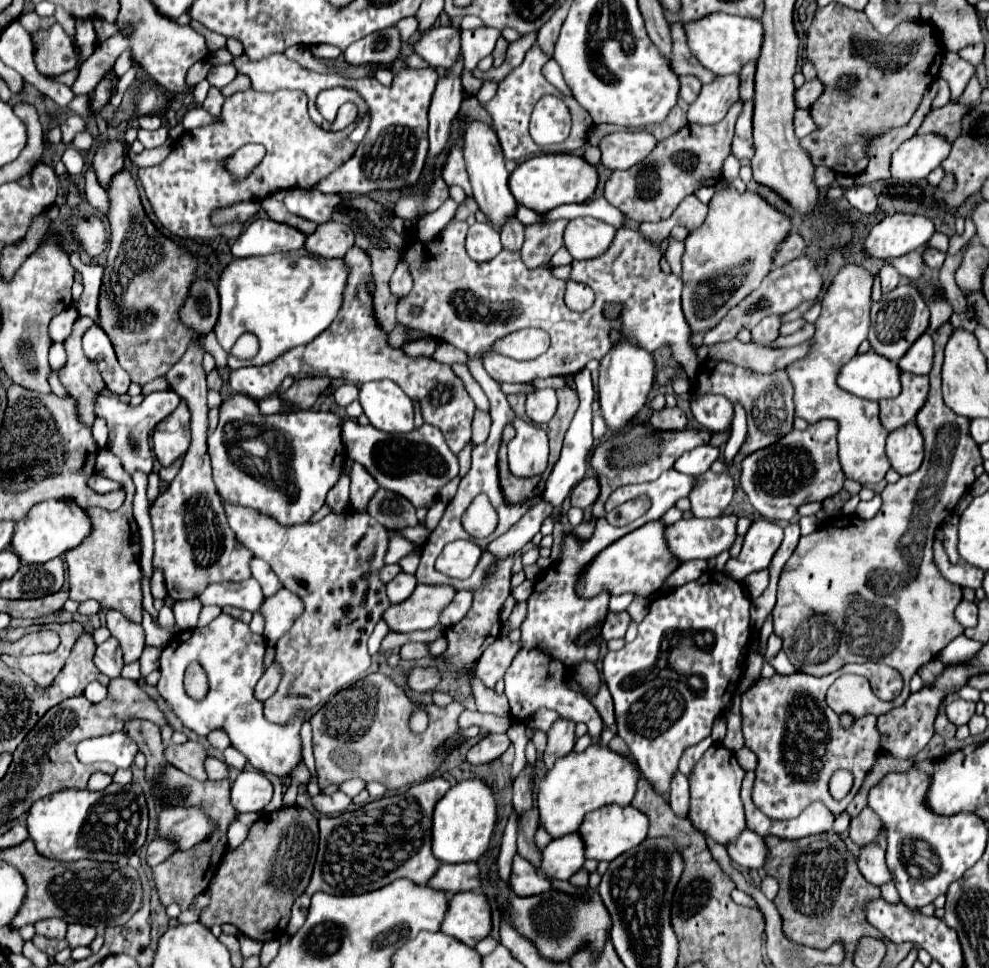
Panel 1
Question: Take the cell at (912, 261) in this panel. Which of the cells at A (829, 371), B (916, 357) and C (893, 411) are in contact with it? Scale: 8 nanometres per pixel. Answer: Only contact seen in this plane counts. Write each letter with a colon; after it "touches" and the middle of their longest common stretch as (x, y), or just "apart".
A: apart
B: apart
C: apart

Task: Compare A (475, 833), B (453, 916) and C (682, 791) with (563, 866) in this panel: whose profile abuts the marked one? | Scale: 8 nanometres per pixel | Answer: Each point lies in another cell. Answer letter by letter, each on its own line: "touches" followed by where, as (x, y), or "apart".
A: apart
B: apart
C: apart

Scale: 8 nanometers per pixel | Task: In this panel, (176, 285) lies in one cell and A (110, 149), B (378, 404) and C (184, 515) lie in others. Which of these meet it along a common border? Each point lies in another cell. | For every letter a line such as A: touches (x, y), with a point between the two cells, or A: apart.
A: touches (112, 178)
B: apart
C: touches (178, 359)

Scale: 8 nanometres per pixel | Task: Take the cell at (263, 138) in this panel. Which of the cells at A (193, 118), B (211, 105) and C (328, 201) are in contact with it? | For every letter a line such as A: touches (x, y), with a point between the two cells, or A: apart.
A: touches (202, 125)
B: touches (221, 107)
C: touches (301, 187)

